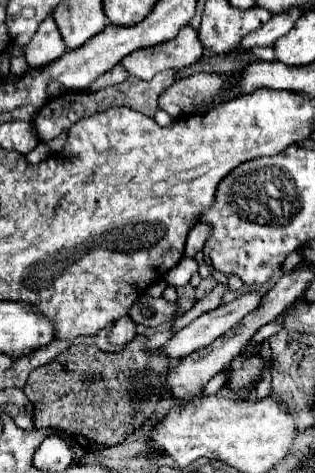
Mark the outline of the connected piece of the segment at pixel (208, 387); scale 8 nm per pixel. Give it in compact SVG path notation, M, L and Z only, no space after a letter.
M219 372L216 374L203 388L200 398L213 396L218 394L218 391L222 388L225 383L226 375L225 372Z

